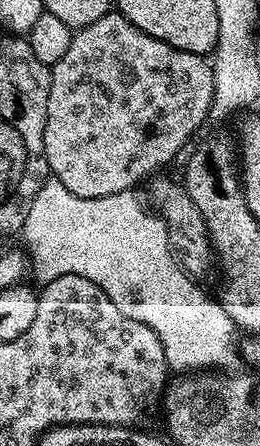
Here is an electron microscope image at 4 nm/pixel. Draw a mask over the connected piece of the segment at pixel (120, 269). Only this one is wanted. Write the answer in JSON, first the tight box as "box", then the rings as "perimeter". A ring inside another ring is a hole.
{"box":[21,179,242,372],"perimeter":[[[46,179],[31,209],[24,214],[21,230],[31,273],[33,271],[41,285],[69,275],[86,277],[93,284],[99,285],[114,302],[119,313],[147,325],[156,333],[164,347],[165,360],[174,372],[203,371],[204,363],[211,366],[215,361],[225,363],[225,370],[239,371],[242,364],[233,346],[236,335],[239,335],[236,323],[227,316],[220,300],[213,299],[212,302],[196,284],[198,282],[182,269],[170,245],[169,227],[154,212],[147,209],[146,212],[136,195],[132,190],[108,197],[83,198],[71,193],[58,179]]]}

